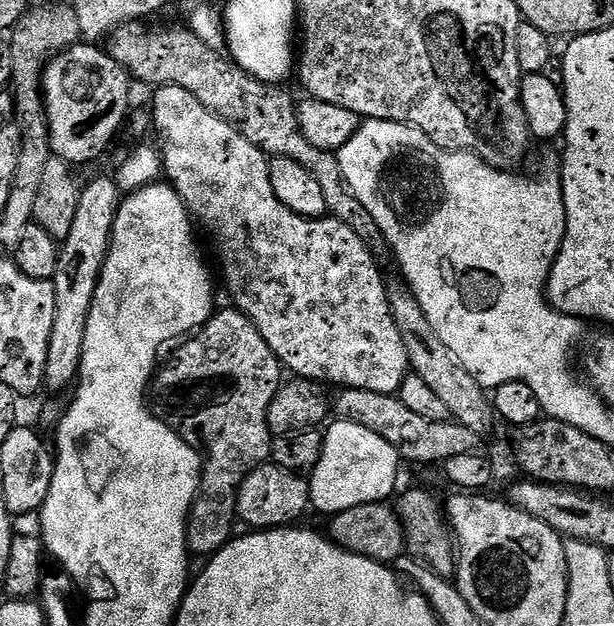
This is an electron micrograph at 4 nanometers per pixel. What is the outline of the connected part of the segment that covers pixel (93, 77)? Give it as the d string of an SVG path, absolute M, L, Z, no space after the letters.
M74 45L60 55L54 55L45 65L43 90L45 92L45 117L49 122L49 149L56 158L70 165L89 163L105 151L105 146L117 135L121 126L126 126L129 107L129 83L131 76L123 65L113 60L112 55L101 51L100 46Z

